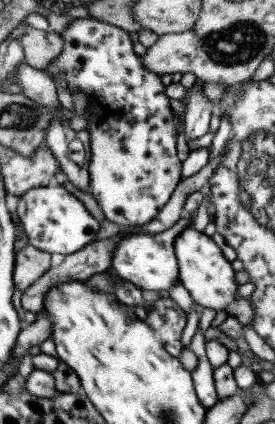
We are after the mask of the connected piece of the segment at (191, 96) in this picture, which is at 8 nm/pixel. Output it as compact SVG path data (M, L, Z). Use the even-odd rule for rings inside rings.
M201 80L188 90L184 99L186 101L186 111L184 112L184 130L186 140L197 139L205 136L209 132L209 121L213 114L212 101L206 96Z

